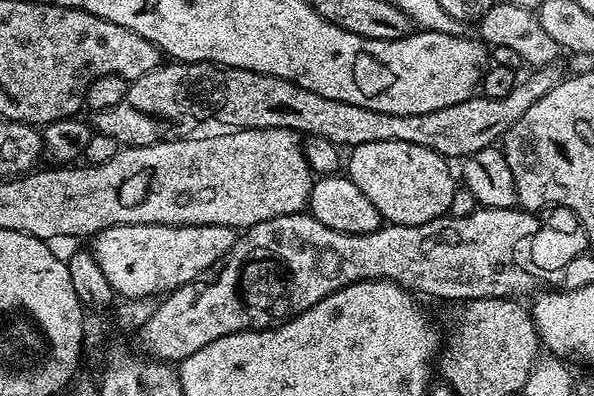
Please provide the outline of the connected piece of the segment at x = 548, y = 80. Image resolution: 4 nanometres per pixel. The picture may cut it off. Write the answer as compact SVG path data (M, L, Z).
M172 60L167 64L161 64L146 72L146 76L128 83L126 96L122 96L114 108L91 111L93 131L102 136L114 136L114 140L125 147L198 138L209 128L282 128L295 130L301 135L326 136L326 140L341 148L378 144L378 140L402 140L406 144L422 144L422 148L430 148L449 160L467 160L474 154L495 147L492 145L503 139L530 104L546 96L550 88L559 86L566 77L561 63L554 61L549 66L533 69L532 75L517 84L510 96L473 96L458 104L450 104L450 108L438 108L438 112L398 116L390 112L374 112L374 108L358 108L358 104L342 104L342 100L326 100L326 96L318 96L318 92L310 92L278 76L233 66L217 66L214 62Z

